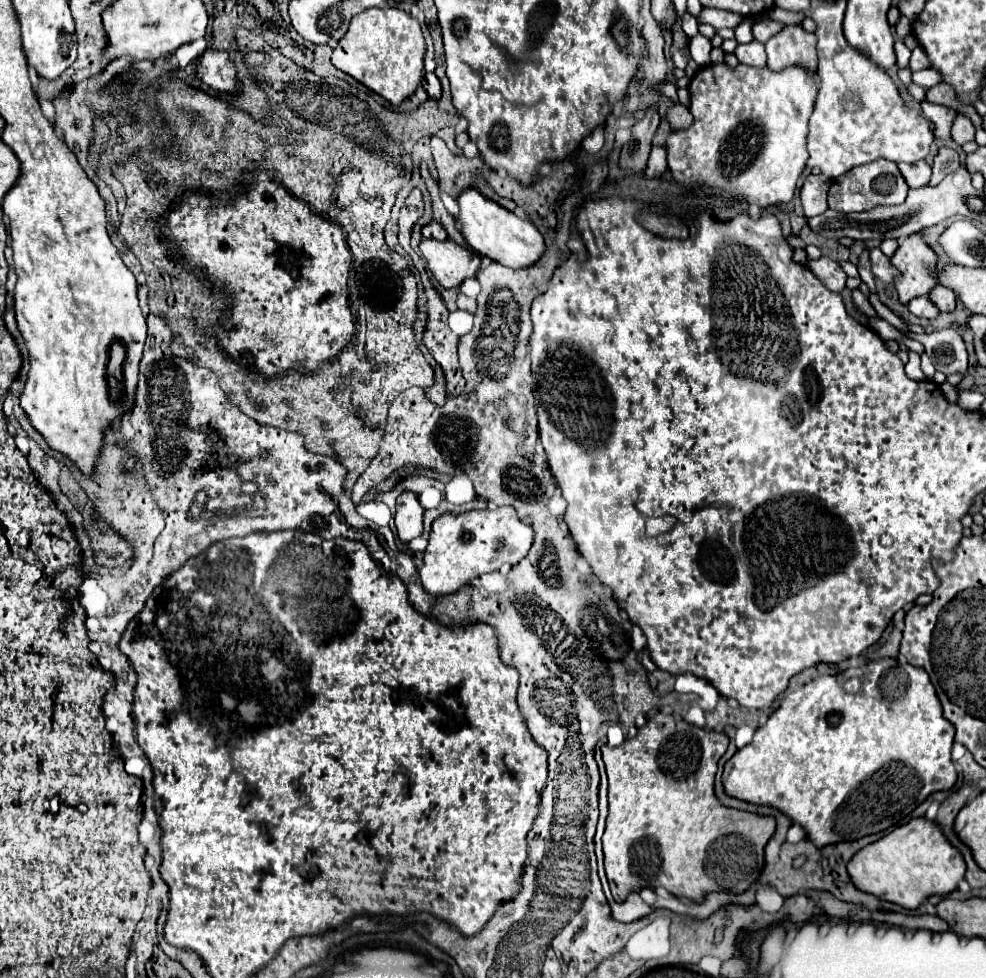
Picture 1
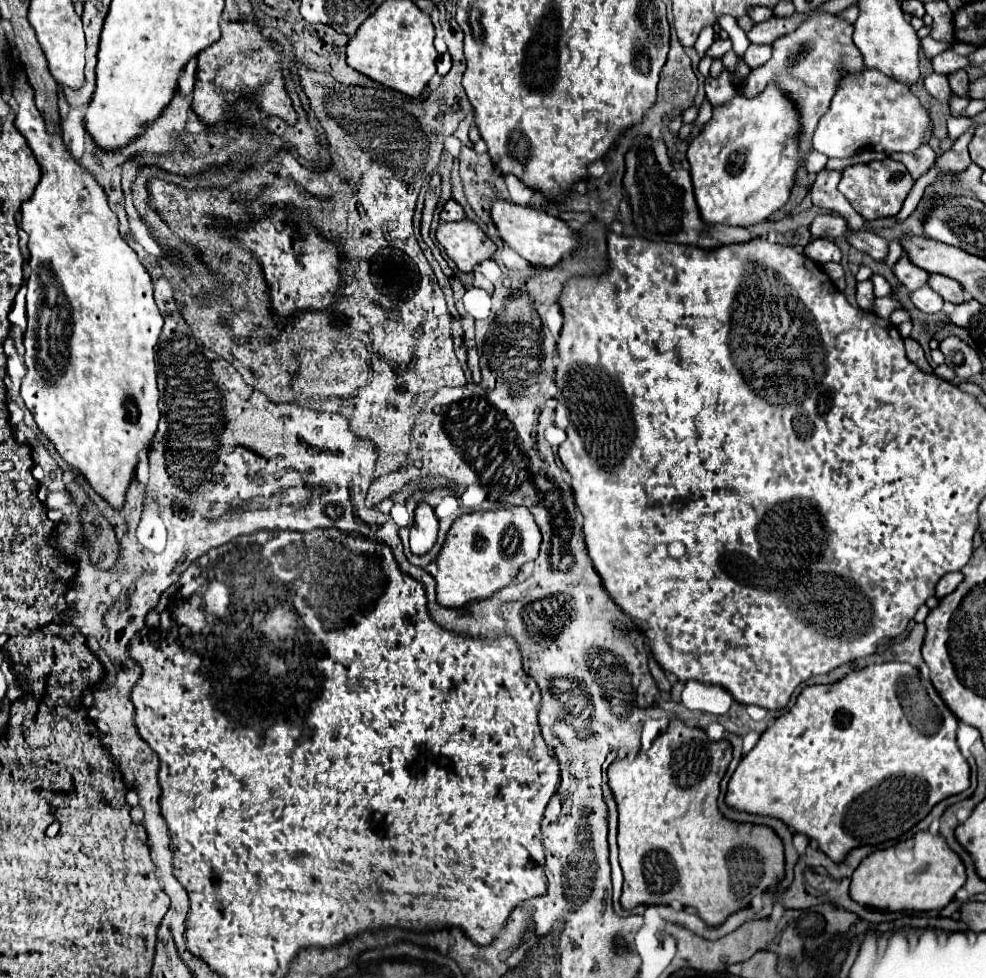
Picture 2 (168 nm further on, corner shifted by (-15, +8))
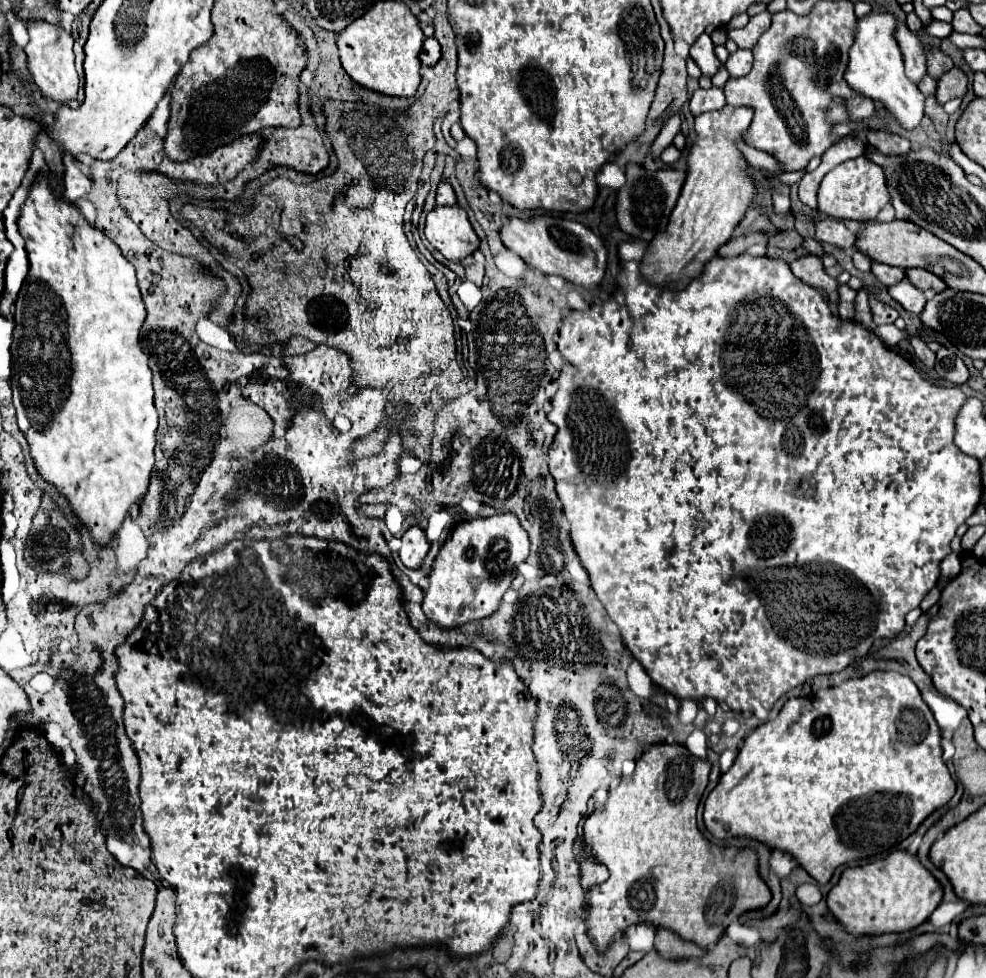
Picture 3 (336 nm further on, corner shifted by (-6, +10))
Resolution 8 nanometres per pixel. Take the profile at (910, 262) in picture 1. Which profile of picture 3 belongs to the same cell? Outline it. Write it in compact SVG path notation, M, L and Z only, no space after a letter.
M872 263L872 273L884 283L884 285L896 285L898 281L902 281L906 277L904 269L892 267L892 265L884 265L884 263Z

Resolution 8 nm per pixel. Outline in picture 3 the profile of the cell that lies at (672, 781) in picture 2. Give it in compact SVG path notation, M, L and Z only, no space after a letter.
M654 743L636 761L634 773L608 791L604 807L588 815L584 839L596 859L610 871L608 881L588 893L590 915L586 927L598 951L604 951L616 935L622 935L626 927L640 921L652 921L656 927L668 927L700 947L710 947L736 917L770 901L772 893L758 871L758 853L752 847L712 845L698 829L696 811L708 785L710 769L708 759L694 757L680 743Z

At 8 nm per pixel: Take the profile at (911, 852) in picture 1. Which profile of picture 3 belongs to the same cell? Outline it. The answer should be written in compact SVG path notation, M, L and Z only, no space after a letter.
M904 849L892 851L888 857L848 867L836 887L828 893L830 913L854 935L900 933L926 921L942 901L944 889L940 881L920 863L916 853Z

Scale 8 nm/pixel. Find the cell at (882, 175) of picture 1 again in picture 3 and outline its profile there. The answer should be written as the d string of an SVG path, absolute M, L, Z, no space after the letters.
M866 157L850 159L838 167L834 167L820 185L818 191L818 211L836 217L836 219L854 219L854 221L872 221L890 201L890 193L886 187L886 175L880 165L874 165Z

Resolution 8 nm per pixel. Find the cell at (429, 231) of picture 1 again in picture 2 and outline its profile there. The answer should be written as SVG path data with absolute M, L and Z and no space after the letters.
M449 199L441 211L441 221L461 221L463 217L463 207L455 199Z

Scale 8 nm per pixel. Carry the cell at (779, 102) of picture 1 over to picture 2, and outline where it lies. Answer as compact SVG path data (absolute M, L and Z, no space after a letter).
M765 87L763 93L755 99L743 97L741 91L735 93L735 99L725 105L713 109L713 117L705 123L703 131L691 141L687 151L687 161L691 167L695 201L705 225L733 225L733 227L749 227L769 219L779 207L783 207L789 199L795 173L801 167L799 163L799 147L797 147L797 133L799 133L799 117L795 103L785 99L779 93L779 87Z

